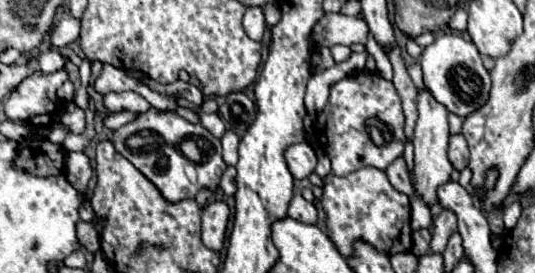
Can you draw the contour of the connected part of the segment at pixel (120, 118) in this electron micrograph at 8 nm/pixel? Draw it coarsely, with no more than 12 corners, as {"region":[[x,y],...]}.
{"region":[[130,111],[110,113],[102,119],[104,127],[120,129],[136,119]]}

